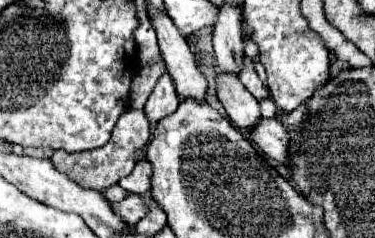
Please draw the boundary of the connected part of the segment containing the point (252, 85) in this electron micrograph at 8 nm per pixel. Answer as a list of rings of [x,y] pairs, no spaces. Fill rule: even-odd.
[[[244,57],[244,67],[242,67],[242,71],[240,71],[240,81],[244,83],[244,87],[246,87],[258,101],[270,97],[268,87],[258,79],[258,75],[256,75],[256,71],[254,71],[254,65],[252,65],[252,59],[248,59],[248,57]]]

